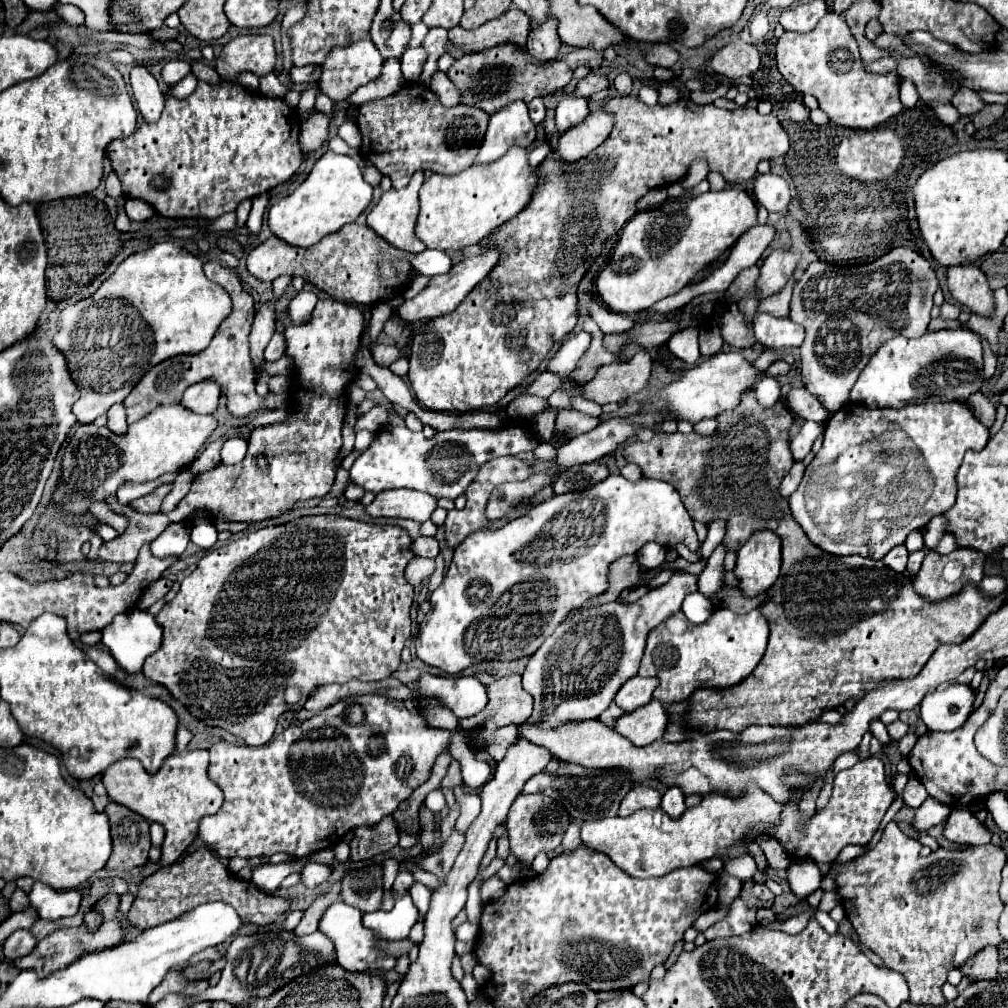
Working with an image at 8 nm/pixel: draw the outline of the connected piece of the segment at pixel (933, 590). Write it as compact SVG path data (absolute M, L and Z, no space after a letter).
M956 548L951 554L945 554L945 556L935 550L927 550L923 566L921 566L919 574L913 578L913 584L915 584L915 590L919 594L923 594L927 600L931 600L931 598L943 600L943 598L957 594L961 590L961 586L967 582L979 584L983 578L983 564L985 564L985 554L979 550Z

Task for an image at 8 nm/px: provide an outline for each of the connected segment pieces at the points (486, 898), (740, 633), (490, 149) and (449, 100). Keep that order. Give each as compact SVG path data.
M491 876L491 878L485 880L483 886L481 886L481 898L483 898L483 902L487 904L487 902L491 902L491 900L497 900L497 898L505 892L505 888L507 888L507 884L505 884L503 880L499 880L497 876Z
M715 608L709 620L703 624L693 624L685 618L685 614L675 614L647 634L647 648L645 648L639 674L657 676L661 680L653 696L663 704L683 702L697 688L727 688L747 678L763 658L767 638L769 638L769 622L759 610L751 610L747 614L735 614L729 608Z
M513 102L489 118L481 150L477 154L479 164L489 164L501 158L511 146L529 146L535 140L535 124L527 114L525 102Z
M437 70L433 72L431 80L429 80L429 88L437 94L437 98L443 102L443 106L455 106L459 104L459 90L453 86L453 82L447 78L445 72Z

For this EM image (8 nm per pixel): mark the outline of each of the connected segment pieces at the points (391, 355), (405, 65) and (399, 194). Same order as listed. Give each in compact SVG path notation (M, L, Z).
M373 344L371 348L371 354L373 354L373 360L379 364L379 366L391 366L399 356L401 352L395 348L395 346L387 346L387 344Z
M423 44L417 48L407 46L407 50L401 56L401 70L403 70L405 80L417 82L421 78L421 70L423 70L425 62L427 62L427 50Z
M415 172L411 182L401 188L401 190L389 190L381 196L381 200L371 208L371 212L367 214L367 226L371 230L375 230L381 238L385 238L389 244L393 244L395 248L399 250L405 250L405 252L423 252L425 250L425 244L415 236L415 224L417 224L417 216L419 216L419 188L423 184L423 172Z

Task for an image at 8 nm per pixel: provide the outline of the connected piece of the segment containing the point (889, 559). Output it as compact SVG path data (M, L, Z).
M903 544L891 548L891 552L887 552L887 554L883 556L883 562L885 562L891 570L895 570L895 572L903 572L905 566L907 566L907 548L905 548Z

